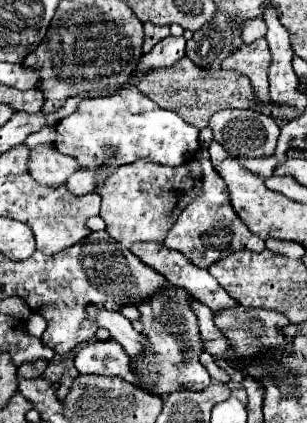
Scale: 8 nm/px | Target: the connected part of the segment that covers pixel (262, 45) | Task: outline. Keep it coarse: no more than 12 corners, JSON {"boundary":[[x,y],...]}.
{"boundary":[[266,39],[242,45],[224,69],[244,73],[268,101],[270,49]]}

